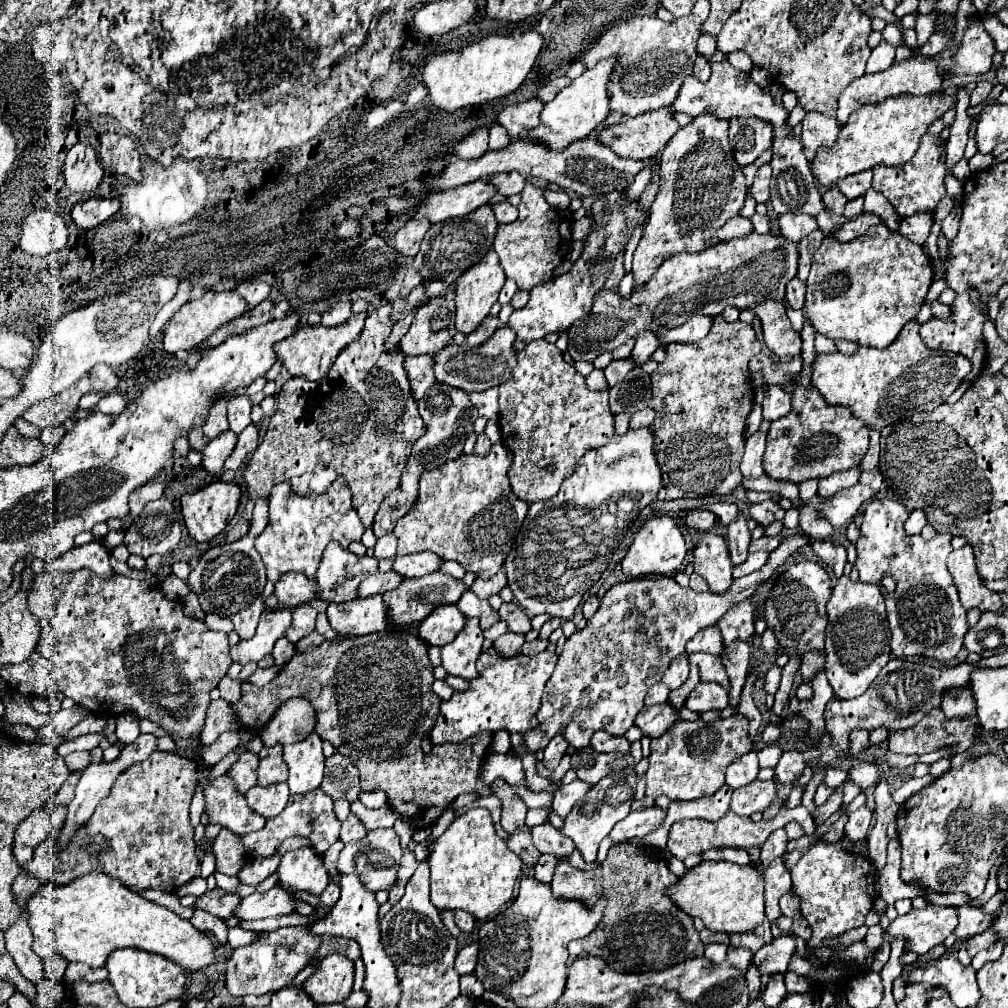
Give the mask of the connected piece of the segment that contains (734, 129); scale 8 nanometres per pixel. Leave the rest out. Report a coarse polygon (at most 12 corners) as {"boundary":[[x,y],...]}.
{"boundary":[[731,118],[729,144],[741,166],[773,144],[761,118]]}

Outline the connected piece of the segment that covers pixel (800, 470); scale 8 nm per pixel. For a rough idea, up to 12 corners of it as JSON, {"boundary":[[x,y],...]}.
{"boundary":[[805,320],[793,408],[771,422],[763,466],[801,484],[859,466],[869,432],[811,384]]}

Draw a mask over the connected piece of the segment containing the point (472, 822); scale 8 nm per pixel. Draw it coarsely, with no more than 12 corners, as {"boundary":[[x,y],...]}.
{"boundary":[[473,808],[437,838],[431,902],[487,920],[521,860]]}

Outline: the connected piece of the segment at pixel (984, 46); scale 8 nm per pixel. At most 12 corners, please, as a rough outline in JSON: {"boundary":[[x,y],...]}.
{"boundary":[[981,22],[937,60],[957,76],[985,76],[997,52]]}

